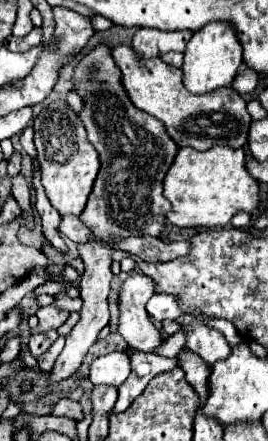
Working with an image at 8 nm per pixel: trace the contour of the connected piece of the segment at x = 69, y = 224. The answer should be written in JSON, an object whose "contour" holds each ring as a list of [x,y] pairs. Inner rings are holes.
{"contour":[[[65,216],[59,224],[59,234],[71,242],[87,242],[89,228],[77,216]]]}

